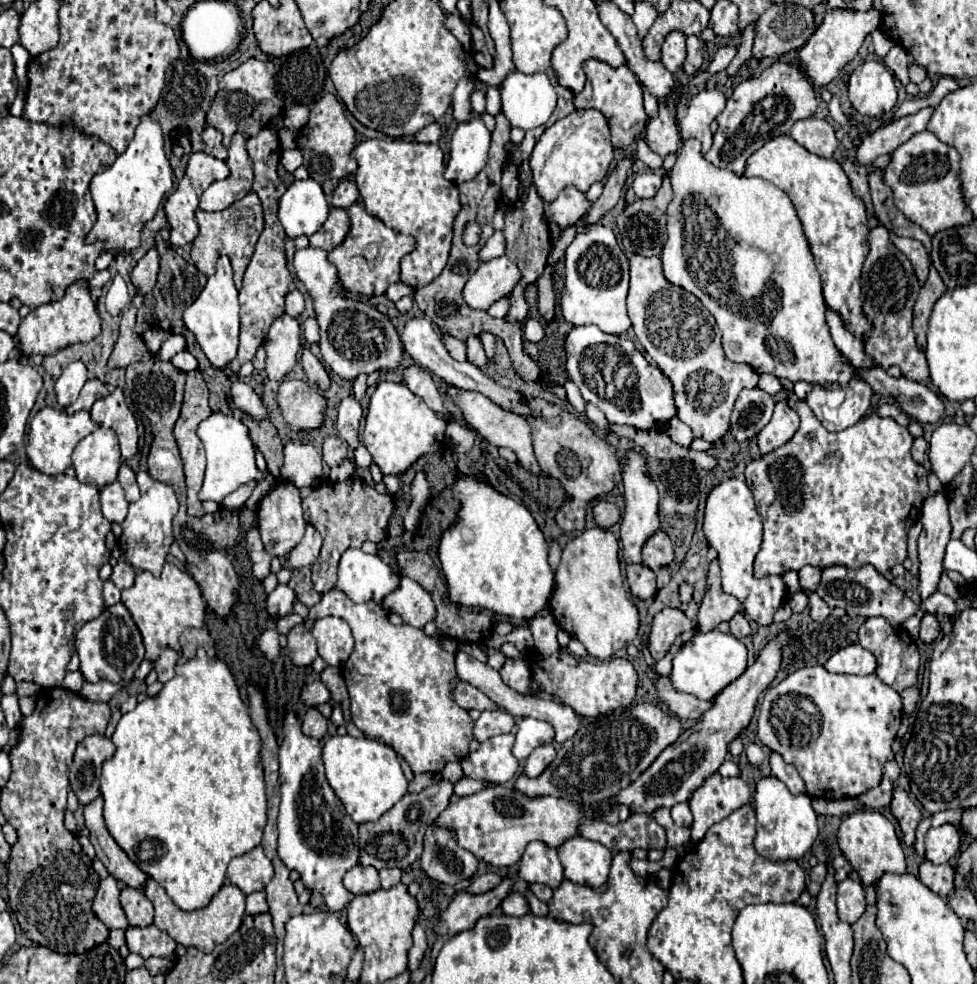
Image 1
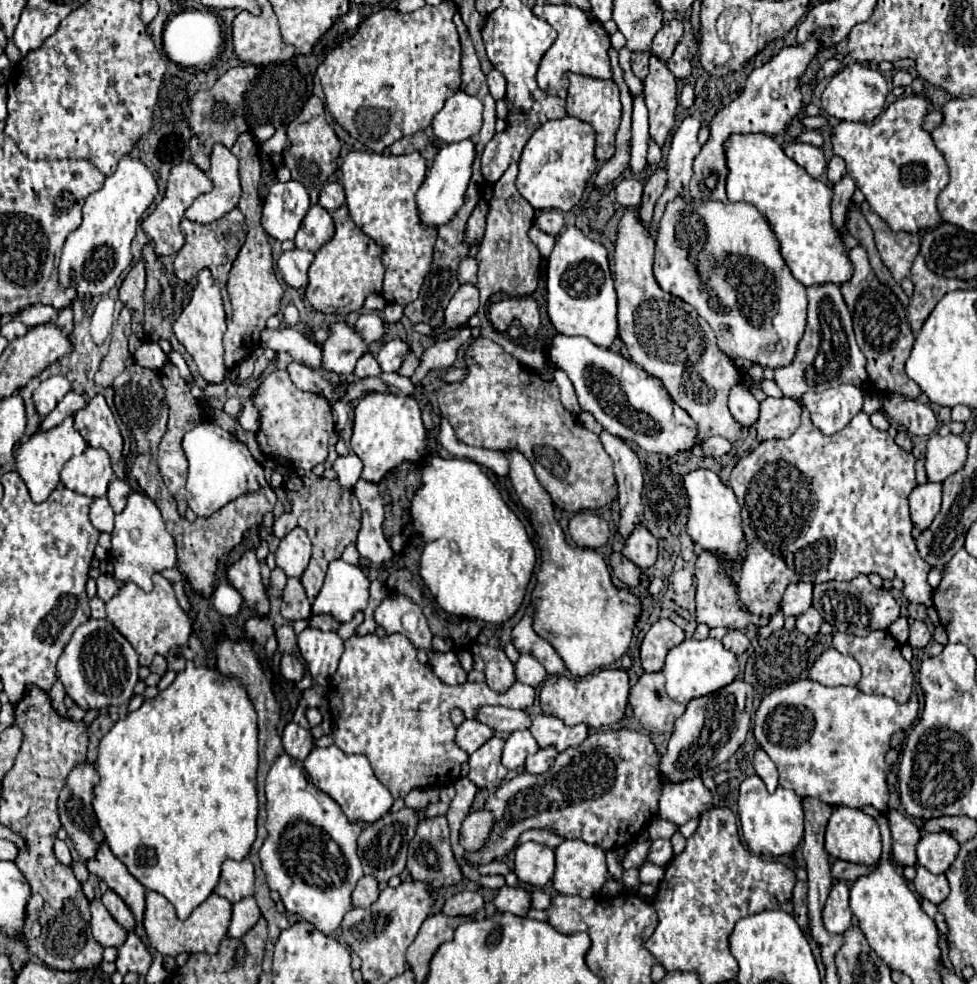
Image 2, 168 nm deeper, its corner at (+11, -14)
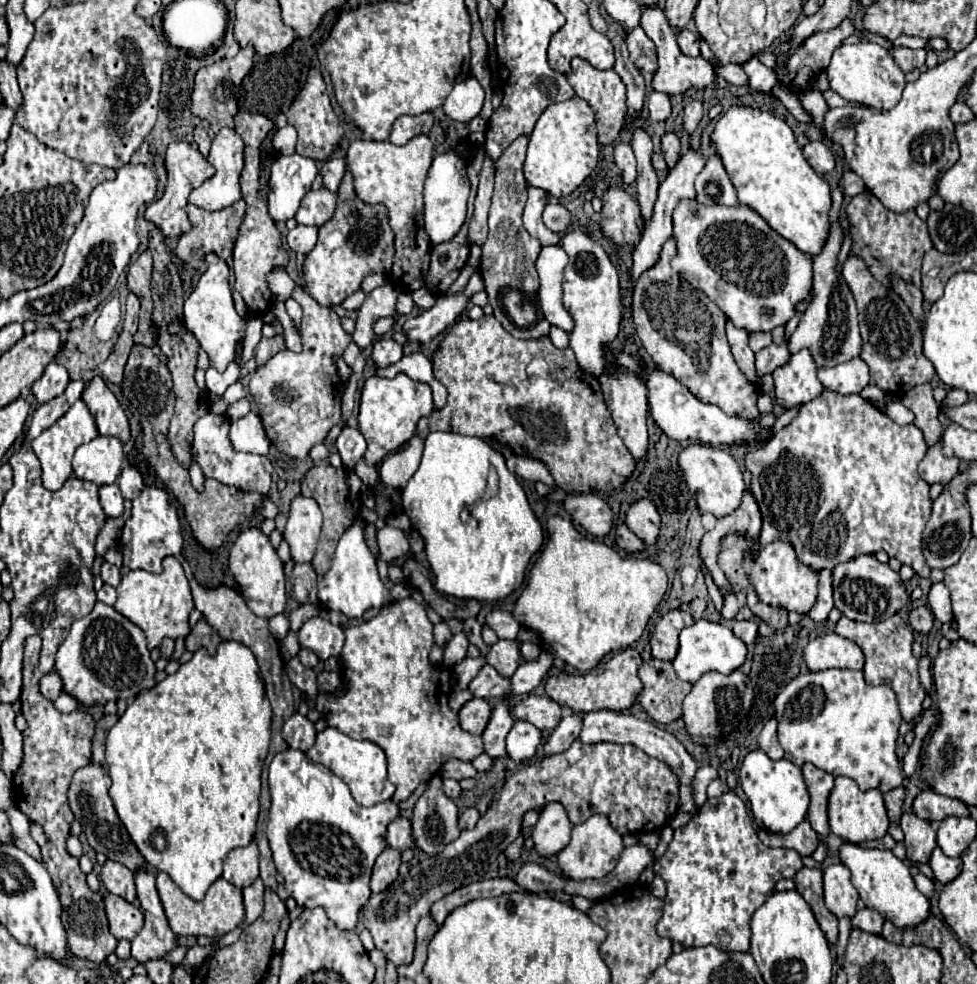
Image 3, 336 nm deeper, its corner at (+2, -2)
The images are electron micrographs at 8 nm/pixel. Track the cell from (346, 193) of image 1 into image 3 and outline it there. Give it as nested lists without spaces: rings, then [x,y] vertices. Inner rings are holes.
[[[332,158],[328,160],[324,166],[322,166],[322,176],[324,176],[324,186],[330,190],[330,192],[336,192],[340,188],[340,182],[344,178],[344,172],[346,172],[346,162],[344,160],[338,160],[338,158]]]

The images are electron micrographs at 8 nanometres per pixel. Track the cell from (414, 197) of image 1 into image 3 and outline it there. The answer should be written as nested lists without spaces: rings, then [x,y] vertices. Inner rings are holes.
[[[420,134],[404,146],[394,146],[392,142],[370,142],[354,140],[346,154],[346,164],[354,176],[354,188],[362,202],[384,204],[388,210],[388,222],[394,230],[394,264],[390,272],[390,282],[396,290],[406,288],[408,292],[420,290],[424,286],[424,274],[430,266],[430,238],[424,230],[424,206],[422,206],[422,184],[426,172],[434,158],[434,146],[428,136]]]

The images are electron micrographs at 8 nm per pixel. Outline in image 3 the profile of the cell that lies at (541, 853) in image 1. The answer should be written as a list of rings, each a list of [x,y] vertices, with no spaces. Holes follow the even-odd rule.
[[[548,804],[540,812],[538,824],[532,830],[534,850],[538,856],[552,858],[570,842],[572,824],[566,818],[566,810],[562,804]]]

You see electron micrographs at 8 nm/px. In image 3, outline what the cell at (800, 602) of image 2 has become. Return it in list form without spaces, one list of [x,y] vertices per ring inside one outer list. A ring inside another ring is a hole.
[[[728,534],[722,542],[718,564],[736,592],[740,592],[746,586],[754,586],[762,602],[782,606],[786,610],[796,610],[800,614],[808,614],[814,606],[818,574],[796,560],[794,548],[790,548],[790,544],[774,542],[768,544],[760,554],[756,554],[756,546],[750,544],[746,538],[740,538],[738,534]]]

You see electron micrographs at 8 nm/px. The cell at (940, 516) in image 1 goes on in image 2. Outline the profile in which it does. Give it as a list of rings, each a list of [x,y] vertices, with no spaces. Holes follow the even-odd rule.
[[[925,482],[917,484],[909,494],[911,520],[919,530],[925,530],[941,508],[941,482]]]

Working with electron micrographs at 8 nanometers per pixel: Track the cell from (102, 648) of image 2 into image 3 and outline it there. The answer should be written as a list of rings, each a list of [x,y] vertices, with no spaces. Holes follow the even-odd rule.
[[[96,602],[94,610],[88,616],[80,618],[72,624],[70,634],[58,648],[56,672],[64,680],[64,692],[72,694],[80,704],[86,704],[86,706],[106,704],[108,700],[120,700],[120,698],[130,700],[130,698],[136,698],[142,690],[156,684],[154,682],[156,666],[150,660],[144,632],[136,624],[132,624],[128,618],[124,618],[120,612],[116,612],[112,606],[102,604],[102,602]]]

